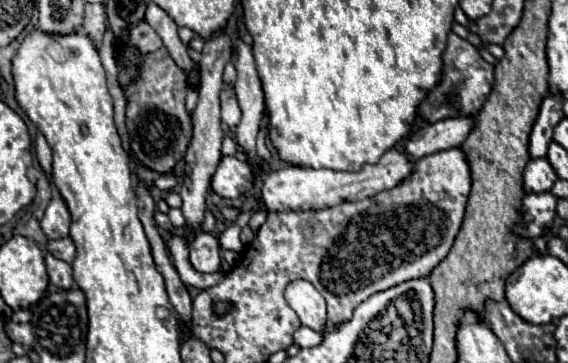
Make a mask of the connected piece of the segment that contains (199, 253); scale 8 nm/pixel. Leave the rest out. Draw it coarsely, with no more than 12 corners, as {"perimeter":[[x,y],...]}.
{"perimeter":[[198,233],[190,263],[200,273],[222,271],[218,239]]}

